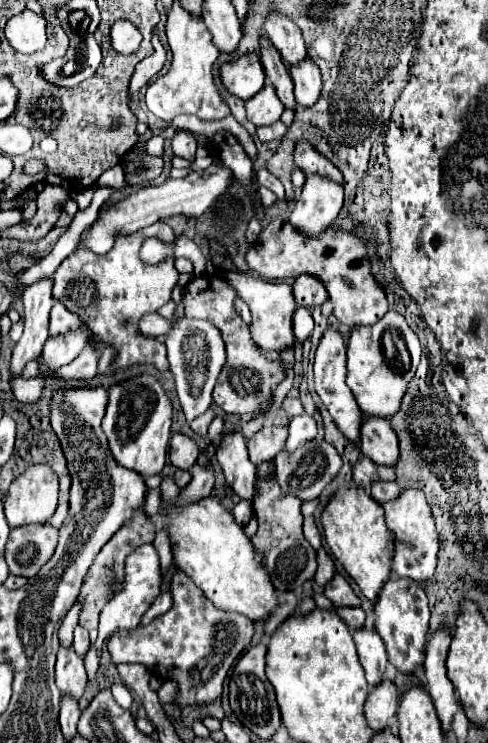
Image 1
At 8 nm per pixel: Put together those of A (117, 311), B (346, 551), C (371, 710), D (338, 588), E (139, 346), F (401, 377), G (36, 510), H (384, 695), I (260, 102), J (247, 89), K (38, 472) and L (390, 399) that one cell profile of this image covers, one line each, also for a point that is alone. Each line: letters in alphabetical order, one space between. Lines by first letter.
A E
B
C H
D
F L
G K
I
J

